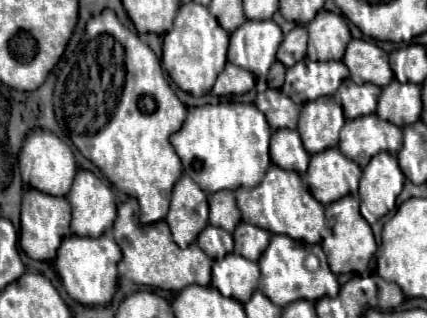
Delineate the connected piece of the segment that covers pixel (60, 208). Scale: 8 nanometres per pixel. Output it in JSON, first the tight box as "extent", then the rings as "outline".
{"extent":[19,189,71,261],"outline":[[[27,189],[21,203],[21,237],[19,237],[21,249],[31,259],[39,259],[39,261],[55,259],[61,241],[71,235],[69,221],[71,221],[71,207],[65,197],[51,197],[39,193],[37,189]]]}

